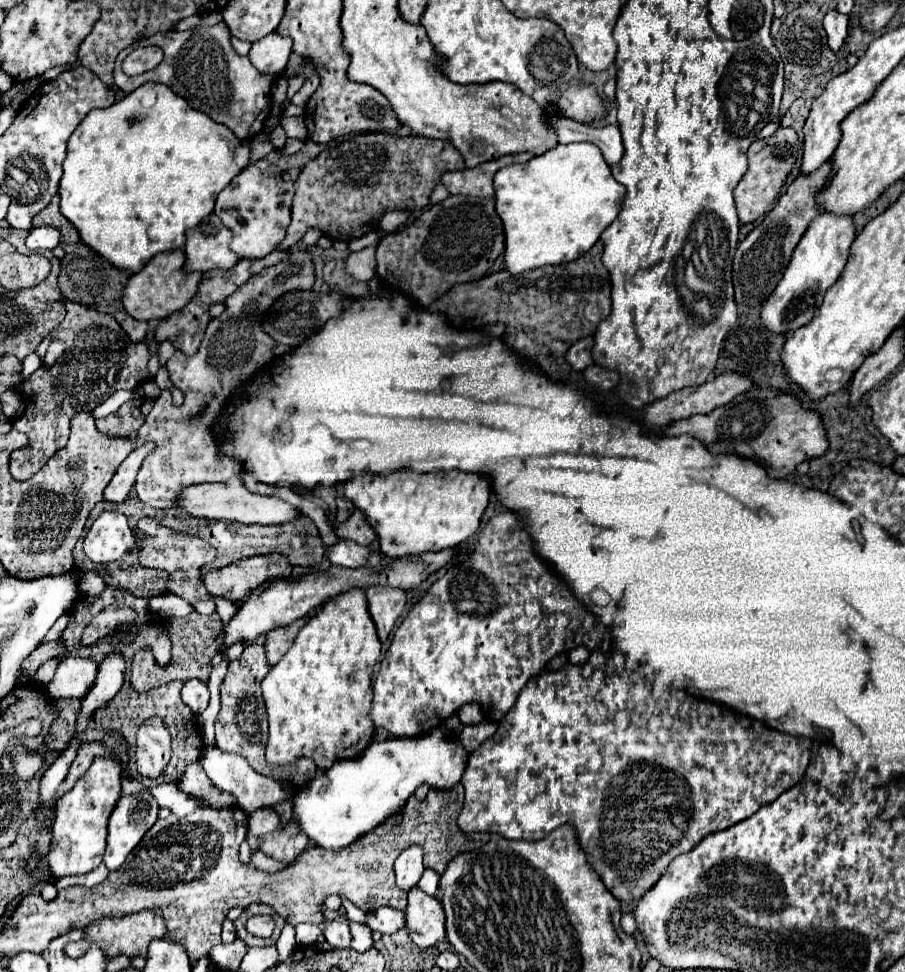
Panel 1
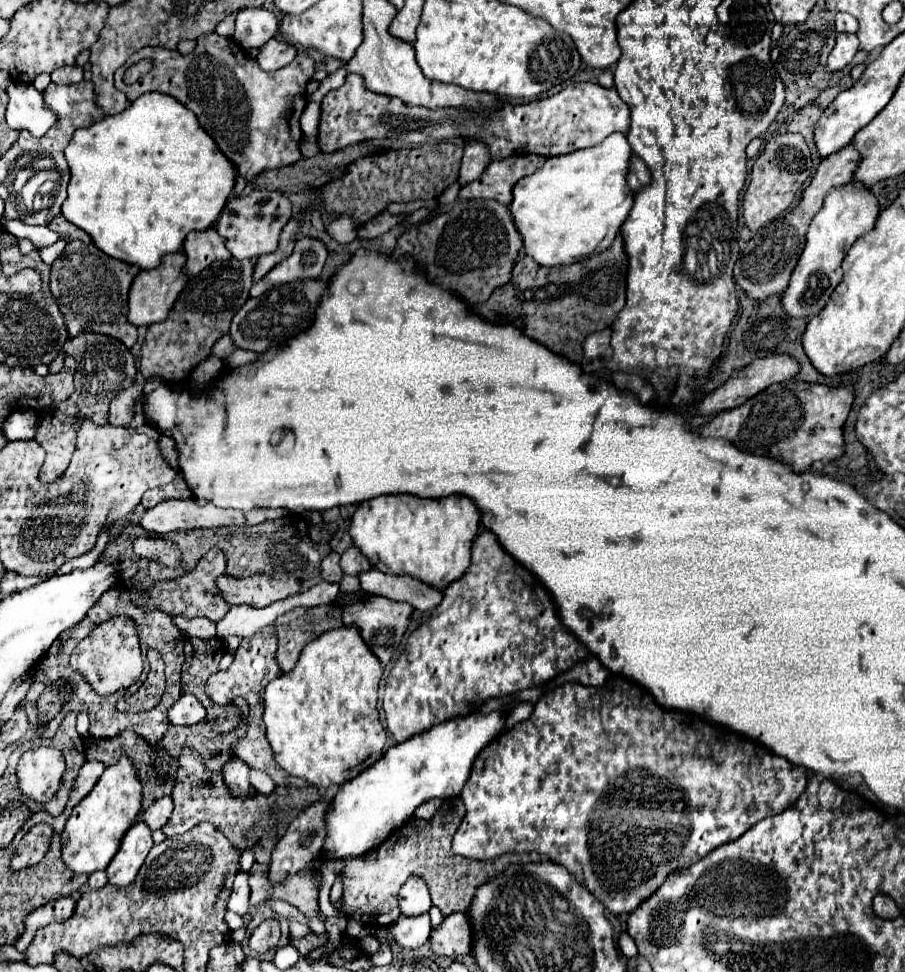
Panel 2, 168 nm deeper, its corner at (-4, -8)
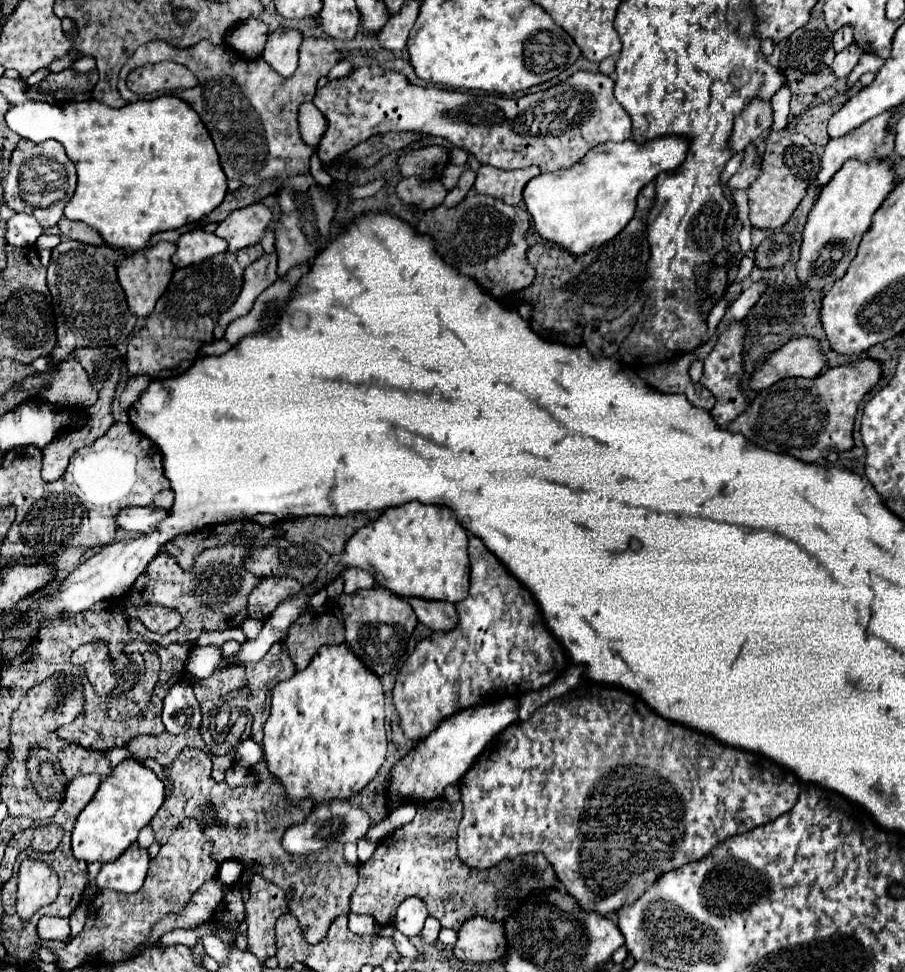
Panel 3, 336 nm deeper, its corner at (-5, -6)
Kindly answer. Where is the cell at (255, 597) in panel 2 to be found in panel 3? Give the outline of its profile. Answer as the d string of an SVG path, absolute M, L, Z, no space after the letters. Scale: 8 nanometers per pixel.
M266 577L260 581L260 585L250 593L248 599L248 613L252 619L260 619L266 621L270 617L270 613L282 603L286 601L292 593L298 595L302 591L302 585L294 579L294 591L286 587L284 579L278 577Z

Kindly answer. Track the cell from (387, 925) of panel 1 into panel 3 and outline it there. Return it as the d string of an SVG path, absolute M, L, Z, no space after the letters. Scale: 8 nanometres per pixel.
M428 917L426 923L424 923L424 929L422 929L422 933L420 933L422 941L424 941L424 943L436 943L440 929L442 929L440 921L436 921L434 917Z

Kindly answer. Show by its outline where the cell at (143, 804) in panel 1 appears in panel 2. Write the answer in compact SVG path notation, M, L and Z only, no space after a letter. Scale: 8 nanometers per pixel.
M137 819L123 835L121 847L107 867L109 883L117 887L127 887L127 883L135 879L151 847L153 847L151 829L143 819Z

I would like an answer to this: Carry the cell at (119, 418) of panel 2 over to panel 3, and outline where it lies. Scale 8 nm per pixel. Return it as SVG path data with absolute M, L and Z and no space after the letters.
M126 377L126 385L124 385L124 391L122 391L122 397L120 397L120 405L122 409L126 411L136 399L138 395L144 391L144 387L148 387L150 383L150 377Z

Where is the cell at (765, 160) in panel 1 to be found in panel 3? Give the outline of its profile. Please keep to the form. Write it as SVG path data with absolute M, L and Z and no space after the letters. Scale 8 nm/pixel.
M792 129L770 131L762 161L762 175L748 187L750 223L756 229L780 229L792 217L798 203L806 195L810 181L820 171L820 159L808 137Z

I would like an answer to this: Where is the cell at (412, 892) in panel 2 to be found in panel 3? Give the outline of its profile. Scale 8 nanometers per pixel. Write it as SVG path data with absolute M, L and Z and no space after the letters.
M410 897L410 899L402 901L400 907L396 909L394 925L402 935L412 939L412 937L420 935L420 929L424 927L426 917L428 917L428 911L426 911L424 901L420 901L416 897Z

